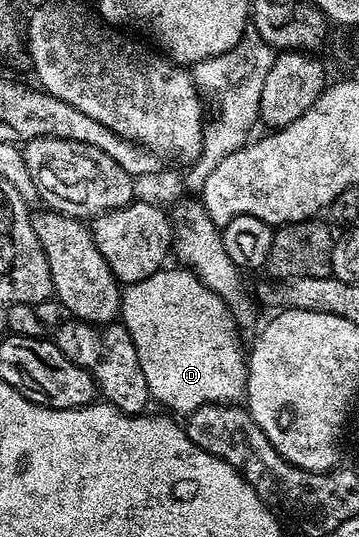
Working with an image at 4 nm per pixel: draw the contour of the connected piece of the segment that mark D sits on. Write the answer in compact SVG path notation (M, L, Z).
M164 267L159 269L147 279L139 280L133 285L126 286L120 294L120 320L121 323L129 331L130 338L133 339L134 346L137 350L137 357L140 360L141 371L145 374L146 382L149 383L152 398L157 402L161 401L169 408L189 415L196 410L197 407L209 404L234 404L238 402L245 394L247 388L247 353L245 345L241 341L241 327L235 318L234 313L228 307L224 300L221 299L213 290L208 288L206 284L195 273L192 273L185 267L179 269L170 269Z

